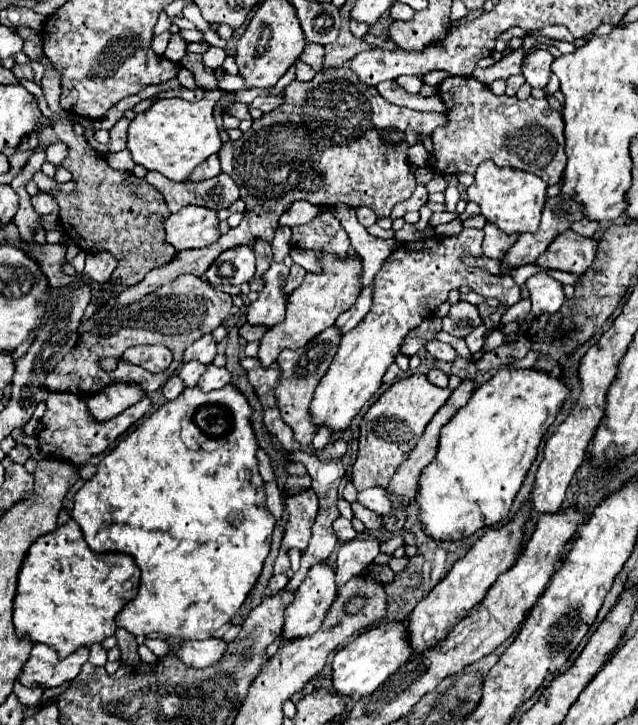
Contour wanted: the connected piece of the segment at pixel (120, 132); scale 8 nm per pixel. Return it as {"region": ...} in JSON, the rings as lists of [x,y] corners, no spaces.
{"region":[[[122,117],[112,129],[110,129],[110,143],[108,143],[108,151],[116,153],[116,151],[124,151],[126,149],[126,133],[128,133],[128,117]]]}

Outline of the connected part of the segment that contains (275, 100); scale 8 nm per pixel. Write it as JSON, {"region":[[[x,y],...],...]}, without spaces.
{"region":[[[278,95],[278,97],[256,97],[256,99],[250,103],[250,107],[258,107],[258,109],[262,109],[264,113],[268,113],[268,111],[276,109],[280,103],[282,103],[282,95]]]}

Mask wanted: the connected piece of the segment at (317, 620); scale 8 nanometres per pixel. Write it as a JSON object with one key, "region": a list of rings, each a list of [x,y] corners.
{"region":[[[328,559],[312,565],[306,579],[296,591],[294,601],[286,607],[284,637],[308,637],[324,621],[326,609],[336,597],[336,571]]]}

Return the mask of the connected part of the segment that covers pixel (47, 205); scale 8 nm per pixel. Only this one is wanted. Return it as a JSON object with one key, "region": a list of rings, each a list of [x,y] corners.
{"region":[[[38,193],[38,195],[34,195],[32,197],[32,205],[34,205],[34,209],[40,213],[40,215],[48,215],[48,213],[58,213],[58,203],[56,203],[56,199],[52,197],[52,195],[48,195],[48,193]]]}

